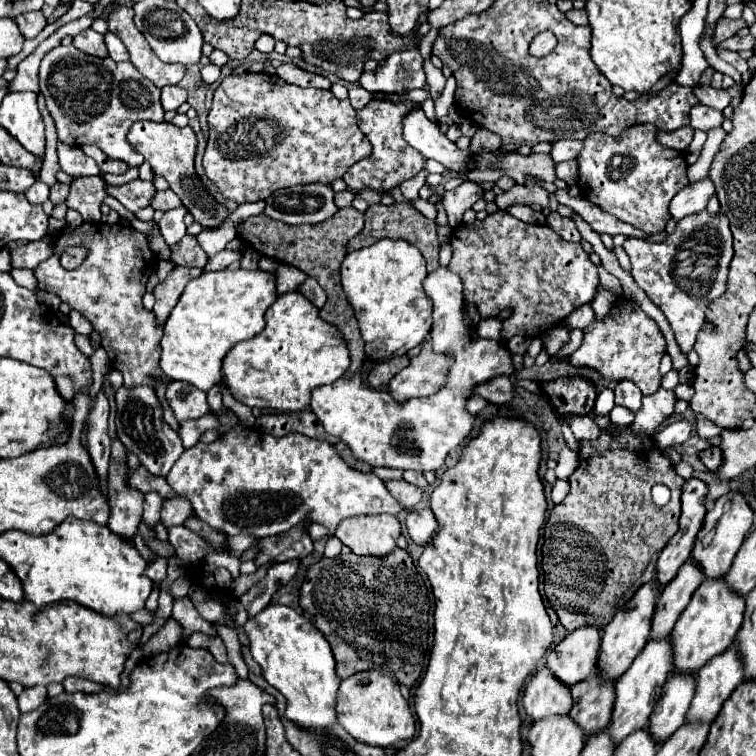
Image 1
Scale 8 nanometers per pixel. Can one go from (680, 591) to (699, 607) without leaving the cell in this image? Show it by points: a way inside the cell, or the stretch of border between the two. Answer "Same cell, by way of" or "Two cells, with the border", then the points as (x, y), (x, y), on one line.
Two cells, with the border (670, 637), (677, 619), (687, 608), (693, 593), (704, 580)

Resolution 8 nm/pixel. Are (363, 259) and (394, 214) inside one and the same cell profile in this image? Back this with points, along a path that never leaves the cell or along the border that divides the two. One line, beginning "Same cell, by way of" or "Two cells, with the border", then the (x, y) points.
Two cells, with the border (348, 254), (351, 251), (370, 247), (383, 239), (400, 239), (408, 241), (411, 245), (416, 245), (419, 248), (419, 251), (425, 258), (428, 272)

